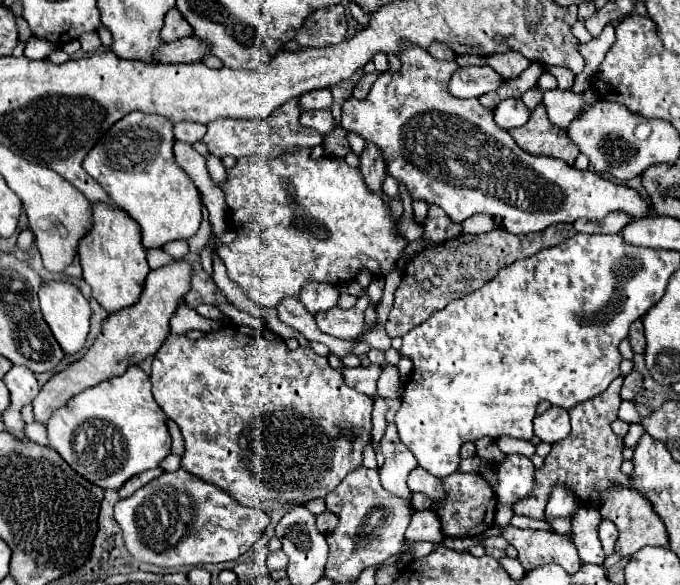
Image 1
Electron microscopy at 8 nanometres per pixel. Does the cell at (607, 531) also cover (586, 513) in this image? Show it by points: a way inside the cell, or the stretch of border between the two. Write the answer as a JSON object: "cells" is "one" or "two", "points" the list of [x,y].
{"cells":"two","points":[[603,518],[600,520],[598,526],[598,536],[601,545],[603,546],[604,552],[607,556]]}

